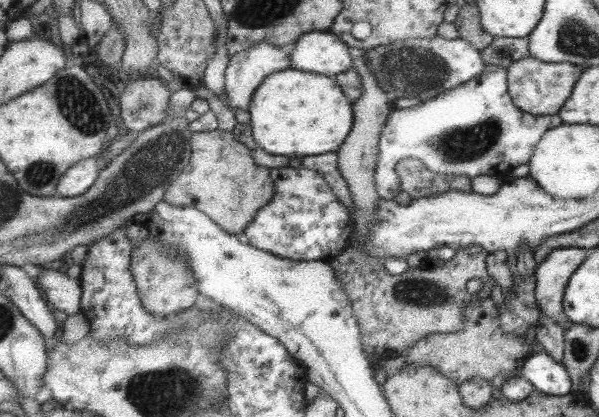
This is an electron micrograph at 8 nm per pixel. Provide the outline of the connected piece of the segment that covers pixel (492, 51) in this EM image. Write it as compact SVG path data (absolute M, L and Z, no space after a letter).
M528 36L522 38L494 37L488 47L480 50L481 62L507 69L511 63L529 56L527 45Z

